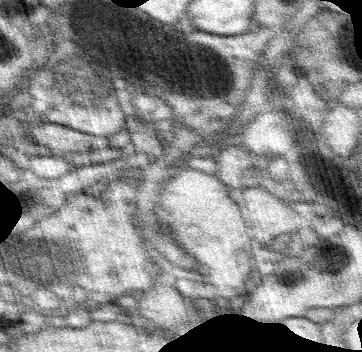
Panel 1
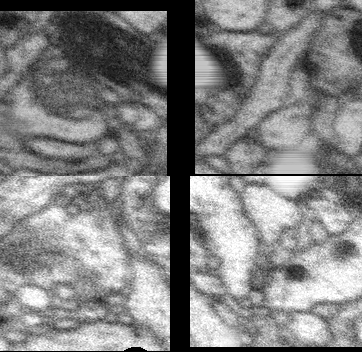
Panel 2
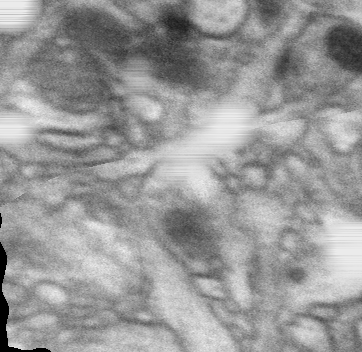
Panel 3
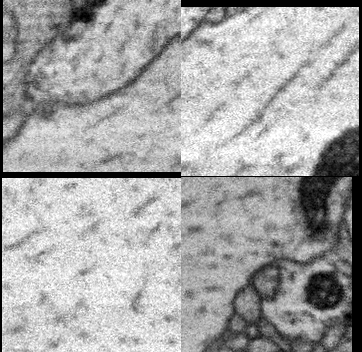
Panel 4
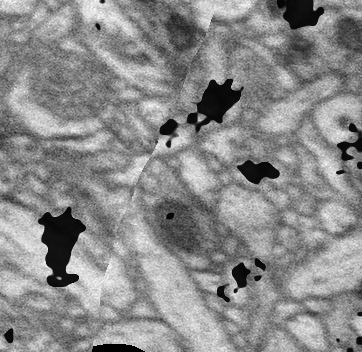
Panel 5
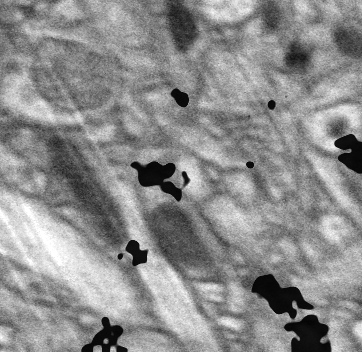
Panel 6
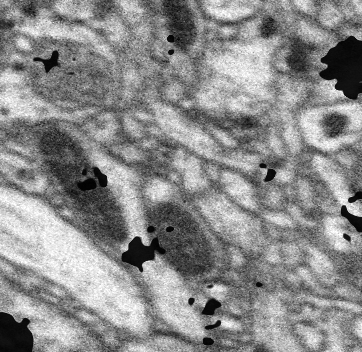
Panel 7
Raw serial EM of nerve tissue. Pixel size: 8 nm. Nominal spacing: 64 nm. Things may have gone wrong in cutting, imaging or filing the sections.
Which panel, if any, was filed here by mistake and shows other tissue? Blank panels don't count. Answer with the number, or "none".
4

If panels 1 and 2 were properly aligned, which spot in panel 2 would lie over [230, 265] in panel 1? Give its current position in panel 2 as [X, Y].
[238, 259]

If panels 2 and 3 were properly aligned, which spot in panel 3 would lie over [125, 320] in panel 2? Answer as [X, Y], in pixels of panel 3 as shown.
[144, 318]

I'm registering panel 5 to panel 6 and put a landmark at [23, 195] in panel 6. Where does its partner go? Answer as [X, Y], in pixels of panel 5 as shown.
[20, 204]

